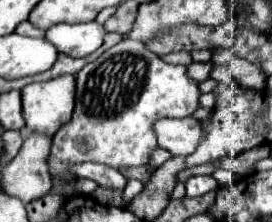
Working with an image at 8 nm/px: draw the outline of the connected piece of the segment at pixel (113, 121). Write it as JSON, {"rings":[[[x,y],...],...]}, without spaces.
{"rings":[[[119,41],[77,73],[75,111],[53,137],[51,175],[69,177],[69,167],[83,161],[105,163],[115,169],[149,163],[151,151],[157,149],[153,123],[163,117],[189,117],[199,109],[199,95],[197,81],[185,75],[183,65],[165,63],[139,41]]]}

